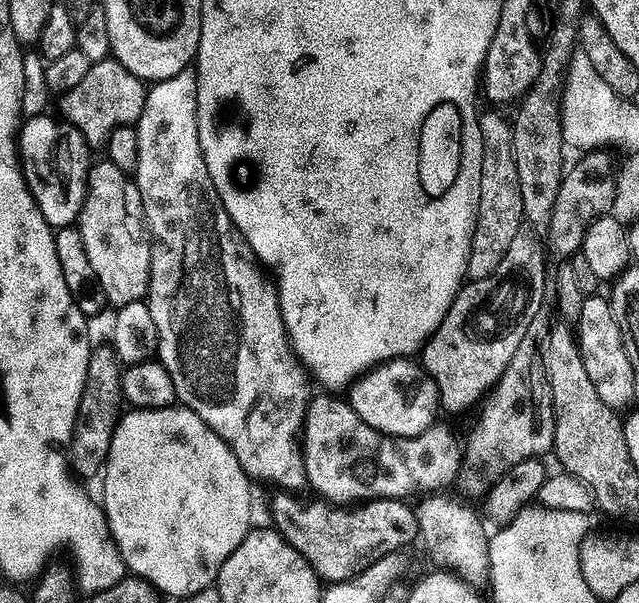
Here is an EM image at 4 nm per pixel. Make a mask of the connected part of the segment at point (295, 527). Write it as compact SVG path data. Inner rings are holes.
M294 493L276 494L280 495L270 499L269 522L312 565L319 580L327 584L353 579L380 557L409 548L409 543L418 539L411 504L401 499L367 499L357 505L335 505L321 497L305 503Z

